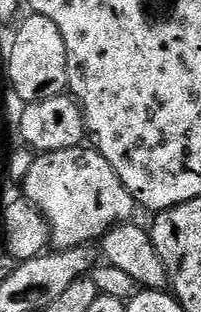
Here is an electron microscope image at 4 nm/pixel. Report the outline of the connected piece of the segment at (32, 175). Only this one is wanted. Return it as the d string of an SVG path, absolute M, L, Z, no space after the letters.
M93 147L52 151L35 156L31 170L22 182L25 200L33 201L50 224L50 240L61 251L97 242L113 225L131 220L136 210L134 197Z

